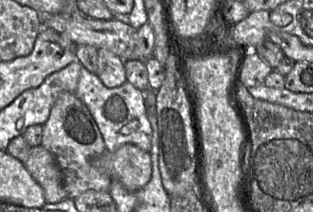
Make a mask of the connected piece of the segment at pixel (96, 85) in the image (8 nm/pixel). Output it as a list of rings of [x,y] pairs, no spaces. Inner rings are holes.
[[[82,66],[75,94],[94,118],[107,152],[113,153],[124,144],[133,144],[146,152],[150,152],[152,128],[142,91],[129,82],[116,88],[107,88],[95,73],[89,72]]]

